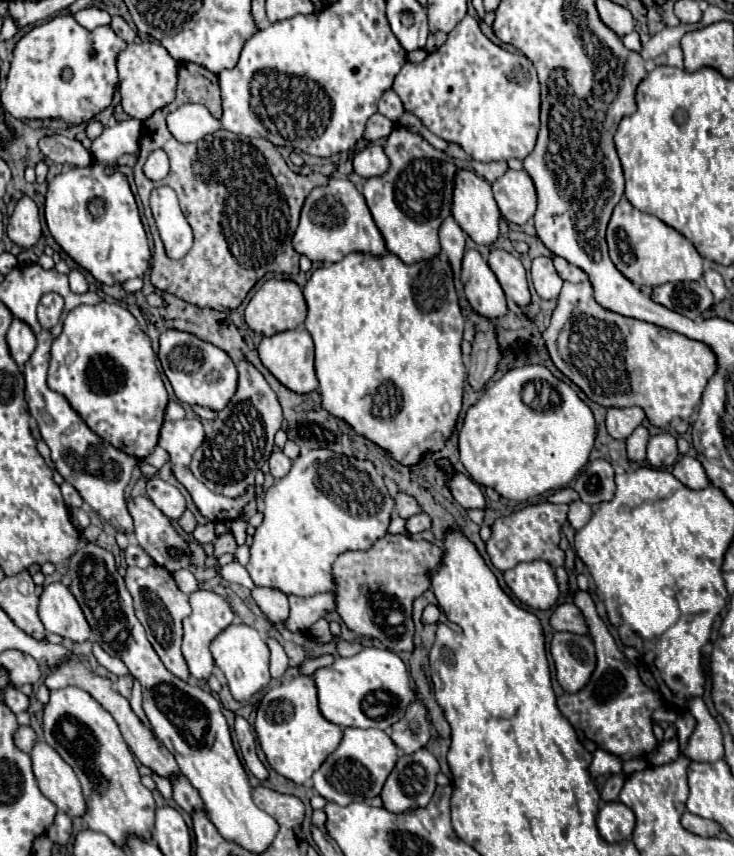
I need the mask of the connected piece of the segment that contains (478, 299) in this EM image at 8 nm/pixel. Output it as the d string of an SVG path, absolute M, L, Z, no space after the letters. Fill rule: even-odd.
M476 249L464 253L462 283L464 283L464 295L476 313L488 319L498 319L508 311L504 291L496 275Z

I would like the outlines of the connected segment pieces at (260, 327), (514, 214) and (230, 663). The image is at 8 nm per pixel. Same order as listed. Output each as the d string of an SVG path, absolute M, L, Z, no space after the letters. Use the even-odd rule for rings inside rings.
M268 279L250 299L250 303L246 305L244 311L244 319L248 323L248 327L262 335L262 337L270 337L282 331L290 331L296 327L302 327L306 317L306 301L302 295L302 289L288 279Z
M508 169L492 183L494 199L504 219L514 225L524 225L536 211L536 189L526 171Z
M230 625L226 627L214 643L210 643L210 651L216 667L224 673L230 693L236 701L250 701L254 693L264 689L270 683L270 651L264 643L262 635L248 625Z

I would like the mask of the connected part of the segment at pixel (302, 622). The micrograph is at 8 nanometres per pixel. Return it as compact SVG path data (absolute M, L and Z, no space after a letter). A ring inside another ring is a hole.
M320 593L312 597L288 595L290 601L290 615L284 621L286 629L292 633L306 633L320 617L334 609L334 595Z

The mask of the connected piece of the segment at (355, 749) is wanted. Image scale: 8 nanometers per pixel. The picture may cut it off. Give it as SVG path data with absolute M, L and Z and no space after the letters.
M346 727L344 739L338 749L328 755L322 767L312 775L314 789L328 801L348 805L354 801L370 801L380 795L390 771L398 761L398 749L392 739L380 729L358 729Z

